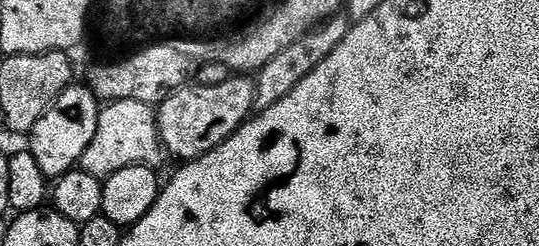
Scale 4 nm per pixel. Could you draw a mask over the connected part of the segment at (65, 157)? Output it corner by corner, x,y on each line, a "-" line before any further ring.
78,83
72,84
58,99
37,119
37,127
29,134
29,152
37,159
37,167
48,179
58,179
70,173
82,162
93,135
97,135
99,110
101,103
90,88

